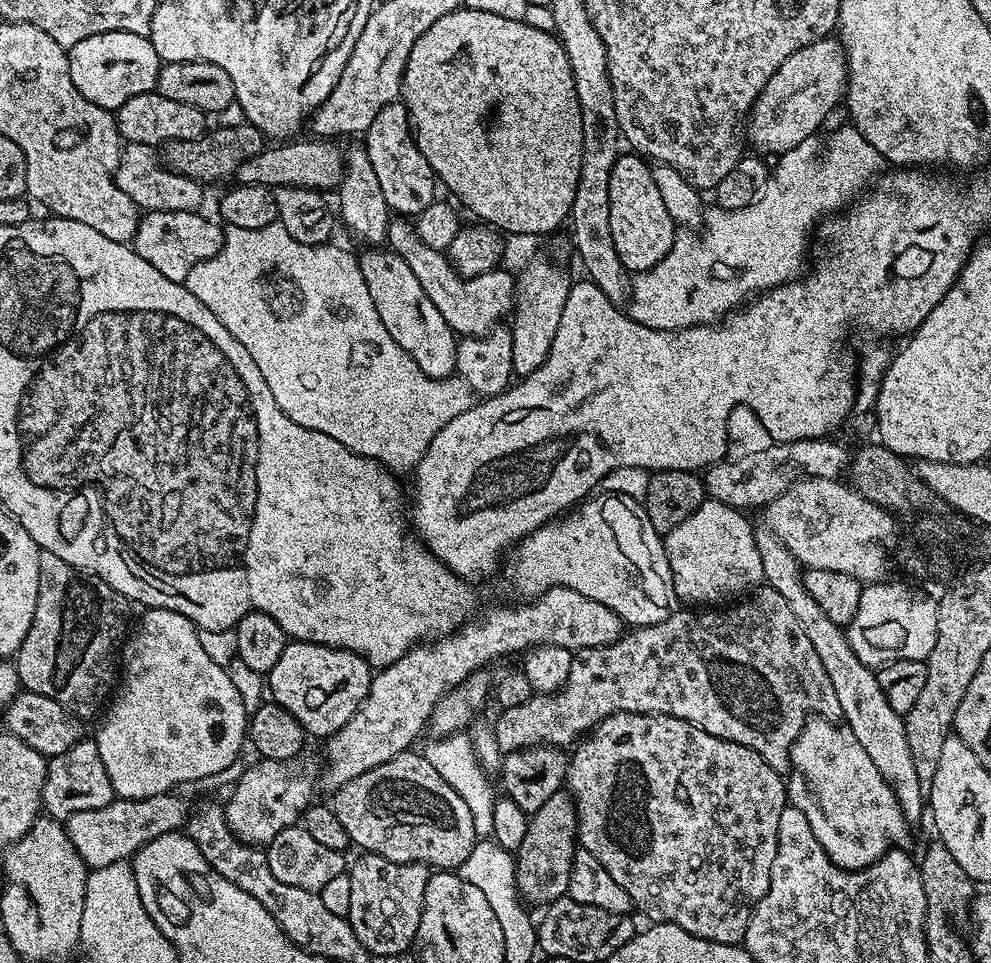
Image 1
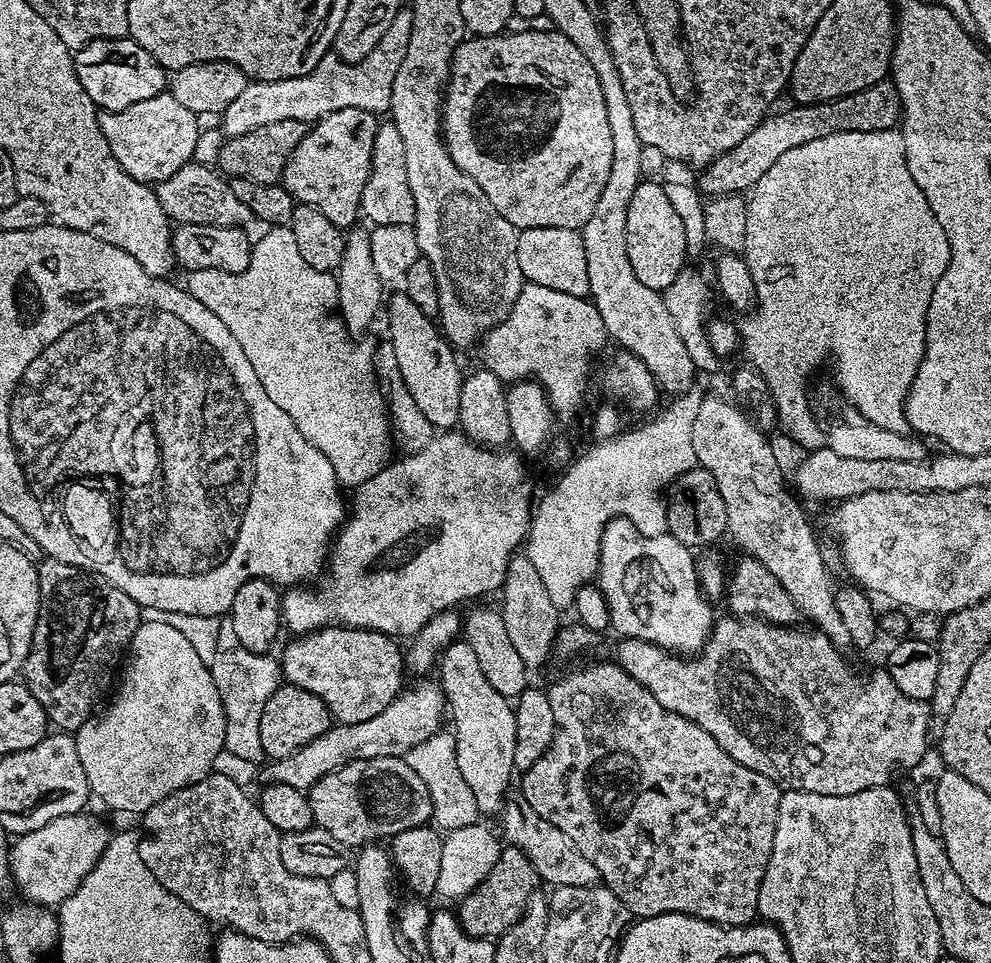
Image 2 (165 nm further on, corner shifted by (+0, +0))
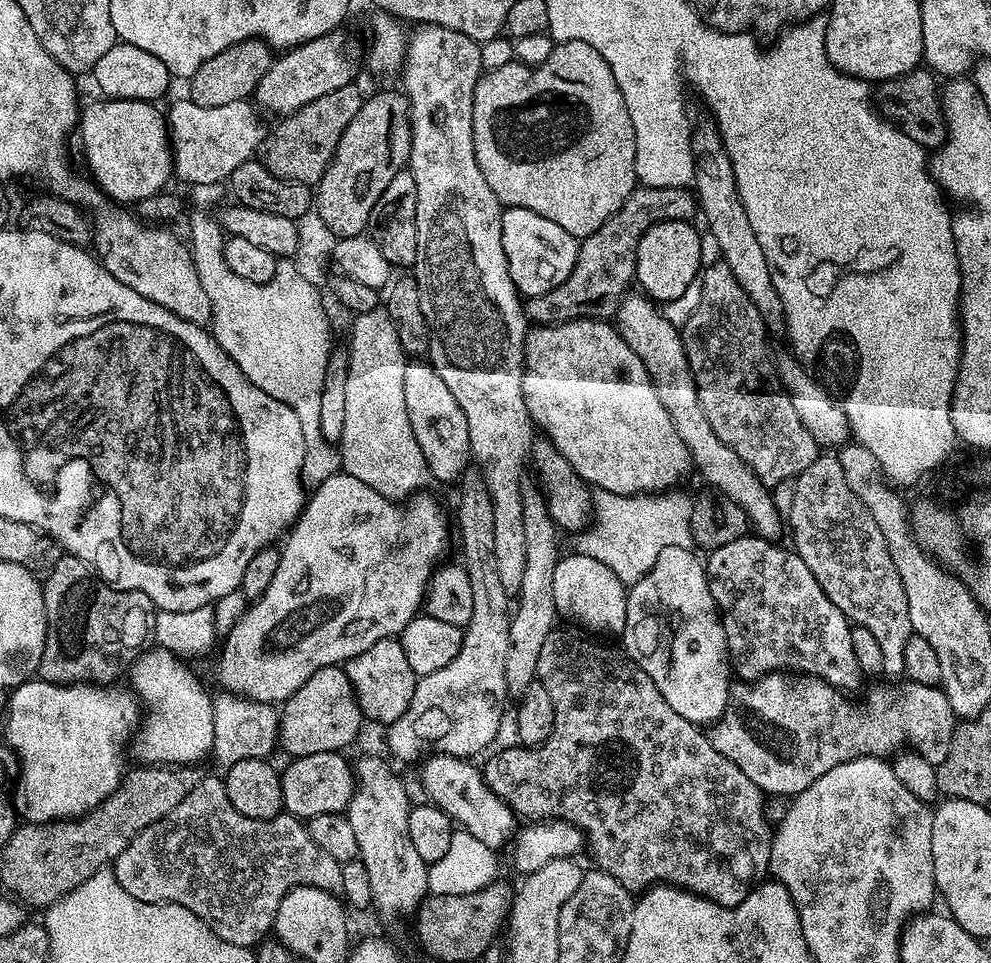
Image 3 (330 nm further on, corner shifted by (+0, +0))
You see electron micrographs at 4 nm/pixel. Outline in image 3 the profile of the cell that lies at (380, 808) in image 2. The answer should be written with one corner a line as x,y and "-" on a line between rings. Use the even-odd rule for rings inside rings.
323,752
289,759
289,764
279,773
283,811
304,822
318,814
343,813
356,788
353,765
344,758
339,752

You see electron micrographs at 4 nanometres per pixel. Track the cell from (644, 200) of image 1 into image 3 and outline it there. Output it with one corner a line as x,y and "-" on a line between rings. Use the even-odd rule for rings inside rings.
686,220
658,222
642,234
636,251
636,278
639,291
656,302
676,300
686,291
686,286
701,275
699,240
701,233
692,229

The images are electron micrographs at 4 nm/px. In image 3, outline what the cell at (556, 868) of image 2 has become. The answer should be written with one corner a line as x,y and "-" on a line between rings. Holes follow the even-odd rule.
435,753
429,755
421,766
418,779
425,797
437,808
443,809
453,823
463,831
473,834
478,842
482,842
493,852
499,851
500,847
509,843
512,831
518,824
515,812
485,786
483,771
477,765
475,767
463,757

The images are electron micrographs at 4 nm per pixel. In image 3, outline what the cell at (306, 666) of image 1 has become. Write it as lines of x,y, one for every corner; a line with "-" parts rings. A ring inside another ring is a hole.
389,638
382,642
374,642
370,650
362,650
354,658
343,665
345,674
350,678
350,686
354,690
356,700
360,704
361,713
381,726
394,723
410,706
410,698
414,698
414,690
418,677
410,670
410,661
406,658
406,650
399,639

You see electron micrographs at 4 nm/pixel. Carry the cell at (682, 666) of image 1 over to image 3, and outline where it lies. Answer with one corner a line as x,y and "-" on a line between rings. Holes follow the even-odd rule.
769,672
768,675
761,680
748,682
736,682
729,687
728,690
728,707
724,709
723,716
715,721
710,728
710,739
714,750
718,750
718,754
722,754
726,758
730,758
730,762
734,762
734,766
738,766
738,770
742,770
742,774
746,774
746,778
750,778
750,782
754,782
754,786
758,786
760,791
772,796
788,796
787,798
795,798
799,792
806,790
806,786
810,786
810,782
814,782
818,778
822,778
822,774
826,774
826,770
834,770
834,766
842,766
842,762
850,762
856,758
863,756
878,756
888,758
897,750
907,746
909,749
915,750
924,756
926,762
932,765
938,765
946,758
946,754
950,754
950,742
952,736
956,733
956,725
958,718
952,713
950,702
946,698
944,689
939,686
922,686
921,684
909,683
908,688
900,688
895,692
892,688
880,684
877,688
872,688
864,696
864,712
856,704
851,704
849,697
840,689
827,684
825,680
820,680
817,676
801,676
789,678
783,672

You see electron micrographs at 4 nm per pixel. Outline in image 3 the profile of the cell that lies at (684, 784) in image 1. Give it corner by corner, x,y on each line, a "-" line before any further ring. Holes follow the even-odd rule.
553,630
546,638
542,646
542,654
538,657
536,667
536,680
542,686
546,686
546,694
550,694
550,702
554,702
554,726
550,730
550,738
546,738
544,744
535,746
515,746
500,752
497,756
489,758
482,764
485,786
493,792
498,799
502,799
512,808
517,817
528,822
541,820
565,820
584,831
587,851
592,851
596,859
595,867
599,871
610,874
622,882
629,892
633,894
643,893
653,886
671,886
682,888
685,892
692,892
696,896
703,896
706,900
713,900
721,904
723,908
733,908
738,902
747,898
757,883
756,875
762,873
768,867
768,859
772,853
770,839
770,824
764,821
765,793
760,791
730,758
718,754
714,750
711,739
704,736
699,727
691,724
689,720
682,718
674,710
670,710
670,704
662,698
659,690
650,682
650,678
631,659
626,658
623,651
615,652
604,644
595,644
592,640
579,640
576,636
567,636
561,630

